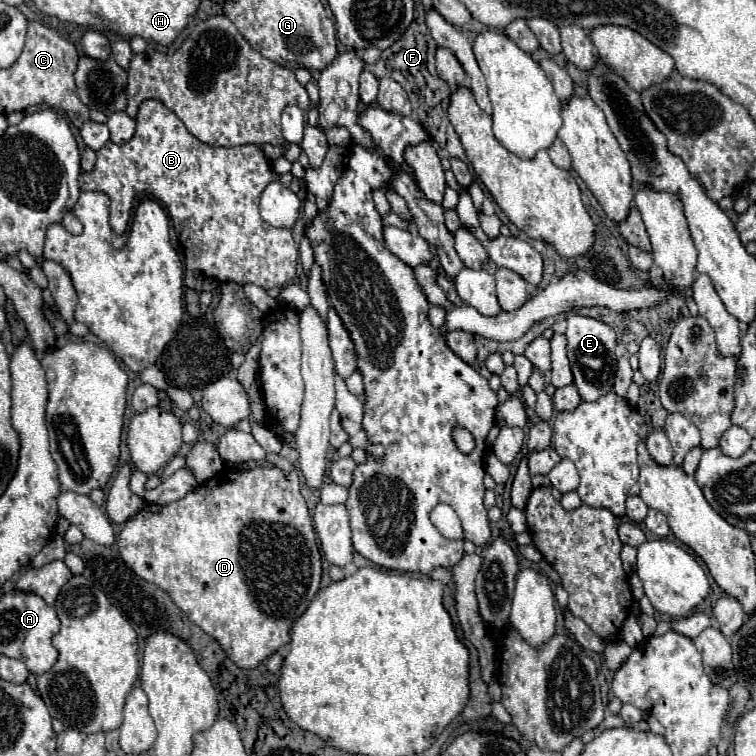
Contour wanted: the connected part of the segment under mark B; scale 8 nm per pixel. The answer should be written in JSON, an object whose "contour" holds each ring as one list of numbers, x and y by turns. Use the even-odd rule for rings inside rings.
{"contour":[[146,100,138,110,136,132,132,140,124,144,106,142,106,146,102,146,96,154,98,162,94,170,80,174,80,190,102,190,110,196,110,226,114,234,124,234,128,230,134,204,140,200,140,196,150,196,162,202,162,206,166,206,170,214,178,240,184,246,184,282,188,288,194,288,196,274,202,274,204,278,214,278,218,282,236,282,240,286,252,282,262,286,264,290,282,288,284,284,290,284,296,276,298,248,290,230,272,228,260,218,258,198,270,182,278,180,272,162,266,158,260,146,246,144,236,148,222,148,204,144,198,138,194,138,186,130,184,122,162,102]]}

